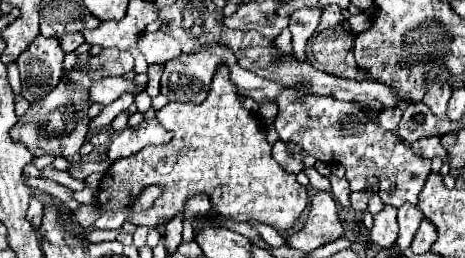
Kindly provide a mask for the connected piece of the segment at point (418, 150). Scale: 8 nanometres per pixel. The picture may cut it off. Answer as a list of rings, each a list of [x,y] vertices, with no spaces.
[[[430,136],[430,138],[422,138],[418,142],[412,144],[412,152],[416,156],[422,156],[422,158],[440,158],[442,162],[448,160],[448,152],[444,150],[444,146],[440,144],[440,138],[438,136]]]

